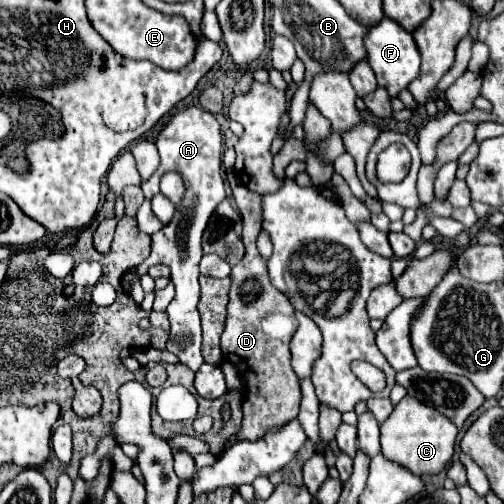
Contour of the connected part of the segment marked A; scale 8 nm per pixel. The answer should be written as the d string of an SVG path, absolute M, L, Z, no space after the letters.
M189 107L177 113L157 137L157 149L161 155L161 165L157 173L153 173L151 179L141 183L141 189L145 191L147 199L153 199L153 195L159 193L159 179L167 171L179 173L185 183L185 199L181 203L181 209L175 211L169 225L165 225L161 231L157 231L151 237L153 239L151 255L137 267L137 273L143 275L151 265L157 263L171 267L171 279L175 283L177 293L166 309L171 321L171 337L167 343L167 351L175 353L181 359L181 363L187 365L191 371L197 371L205 363L201 355L201 317L197 311L197 303L199 303L197 277L199 277L199 261L203 257L201 235L217 205L226 198L224 181L221 179L221 141L223 137L219 131L219 121L209 111L201 107Z

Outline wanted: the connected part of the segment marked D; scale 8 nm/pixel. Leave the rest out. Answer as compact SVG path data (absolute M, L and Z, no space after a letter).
M227 171L227 181L231 185L231 195L235 201L237 211L241 213L243 219L243 243L245 243L245 257L241 261L241 265L237 263L231 269L231 289L229 289L229 303L227 303L227 325L225 331L221 335L221 351L223 357L233 363L237 367L237 371L241 371L241 375L247 383L247 391L245 391L245 403L243 403L243 421L241 421L241 429L223 445L221 453L217 457L221 457L231 445L235 445L237 441L245 441L245 439L261 439L265 437L269 431L279 429L283 425L287 425L291 419L297 417L299 413L299 403L301 403L301 389L299 389L299 381L295 371L291 369L291 351L289 351L289 341L293 337L293 333L297 331L297 319L295 319L295 309L289 303L289 299L277 291L271 283L269 283L269 275L267 275L267 265L265 259L259 255L257 251L257 235L261 231L261 195L249 191L243 187L243 183L237 179L235 171Z

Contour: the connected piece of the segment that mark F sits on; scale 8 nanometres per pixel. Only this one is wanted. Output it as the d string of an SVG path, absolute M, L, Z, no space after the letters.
M385 17L379 25L369 29L369 37L365 39L365 47L367 47L367 61L373 67L375 75L377 75L377 83L379 87L387 89L389 97L397 97L401 91L405 91L409 87L409 83L413 79L419 77L419 49L415 45L415 39L411 33L407 33L401 25L397 25L393 19Z

